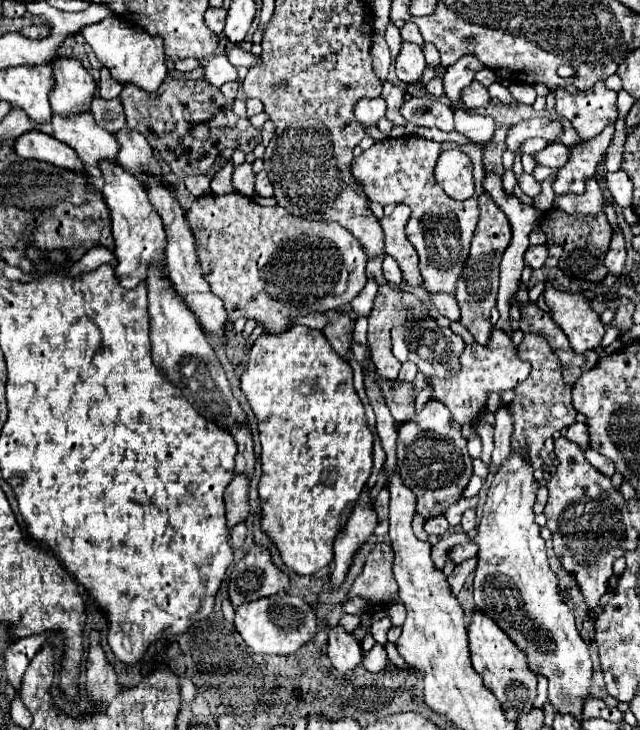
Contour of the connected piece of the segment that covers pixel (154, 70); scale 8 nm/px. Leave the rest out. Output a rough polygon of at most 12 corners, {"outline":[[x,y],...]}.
{"outline":[[117,15],[79,33],[115,81],[155,91],[161,39]]}

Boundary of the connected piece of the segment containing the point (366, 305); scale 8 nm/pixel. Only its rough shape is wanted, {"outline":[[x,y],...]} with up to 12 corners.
{"outline":[[368,280],[363,291],[351,301],[357,317],[367,317],[378,291],[375,280]]}

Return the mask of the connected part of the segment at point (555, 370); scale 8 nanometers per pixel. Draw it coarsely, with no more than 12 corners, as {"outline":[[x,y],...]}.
{"outline":[[539,335],[517,357],[531,373],[509,405],[511,447],[539,469],[545,439],[573,425],[571,387]]}

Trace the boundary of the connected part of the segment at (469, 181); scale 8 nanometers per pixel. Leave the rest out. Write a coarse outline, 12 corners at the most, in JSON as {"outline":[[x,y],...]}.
{"outline":[[458,150],[441,154],[435,181],[459,201],[473,195],[471,159]]}

